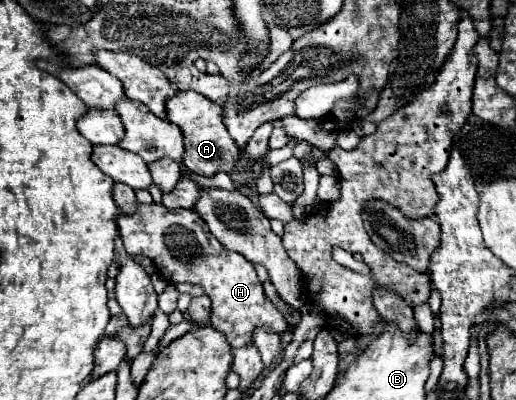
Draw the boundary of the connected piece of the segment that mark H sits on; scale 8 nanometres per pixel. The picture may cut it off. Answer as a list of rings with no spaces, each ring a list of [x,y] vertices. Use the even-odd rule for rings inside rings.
[[[139,203],[135,213],[117,215],[117,229],[131,255],[147,255],[169,283],[199,283],[211,297],[211,325],[221,331],[233,349],[251,343],[251,333],[259,325],[269,325],[275,333],[287,329],[285,317],[263,293],[263,285],[253,263],[243,255],[227,251],[207,229],[193,209],[165,209],[163,205]]]

